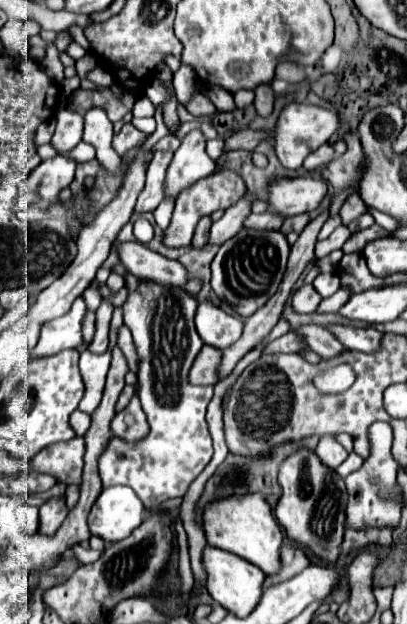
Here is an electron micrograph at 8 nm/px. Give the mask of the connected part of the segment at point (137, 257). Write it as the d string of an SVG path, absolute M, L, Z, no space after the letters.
M138 241L118 243L116 253L120 263L124 263L130 273L142 279L158 281L160 285L184 285L186 283L186 269L172 259L166 259Z

